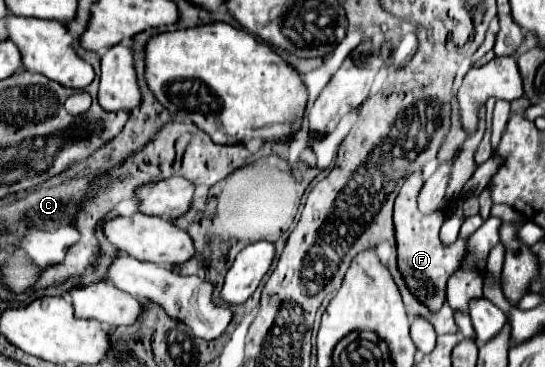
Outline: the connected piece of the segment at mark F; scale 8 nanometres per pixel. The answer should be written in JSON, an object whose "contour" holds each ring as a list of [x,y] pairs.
{"contour":[[[420,172],[412,174],[406,184],[402,186],[396,204],[394,204],[394,226],[396,226],[396,242],[398,242],[398,266],[400,272],[404,274],[410,290],[422,300],[426,302],[432,310],[438,310],[446,298],[446,282],[450,278],[450,274],[458,268],[458,260],[462,258],[464,250],[466,250],[466,240],[458,238],[452,246],[444,248],[440,244],[438,232],[444,220],[444,208],[440,208],[438,212],[434,212],[432,216],[422,216],[416,204],[420,186],[422,186],[424,178]]]}

